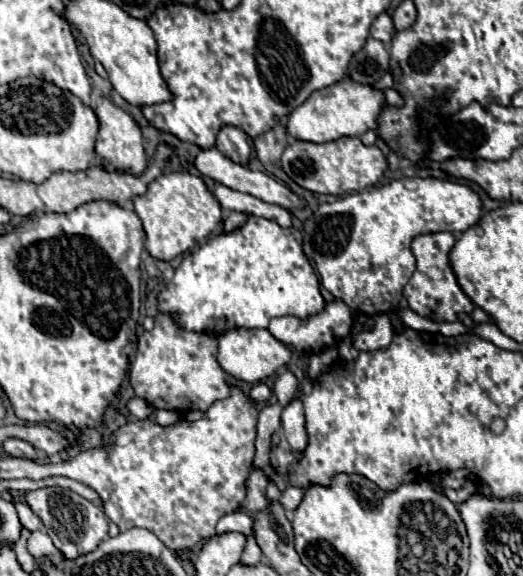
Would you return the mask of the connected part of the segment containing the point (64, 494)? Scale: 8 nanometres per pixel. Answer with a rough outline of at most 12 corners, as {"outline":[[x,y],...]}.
{"outline":[[61,486],[27,492],[67,560],[109,532],[99,506]]}

